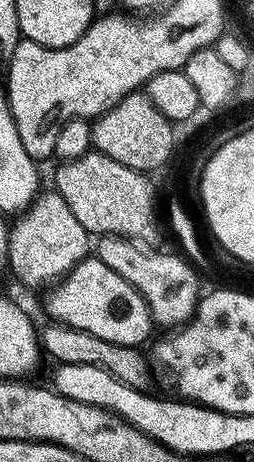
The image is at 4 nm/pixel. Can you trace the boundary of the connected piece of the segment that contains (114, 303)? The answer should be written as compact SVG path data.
M96 257L80 260L46 293L46 311L53 322L82 330L103 341L115 342L116 345L141 348L142 342L150 335L150 327L155 326L150 307L141 293L120 273L116 273L116 269L108 269L108 265Z

